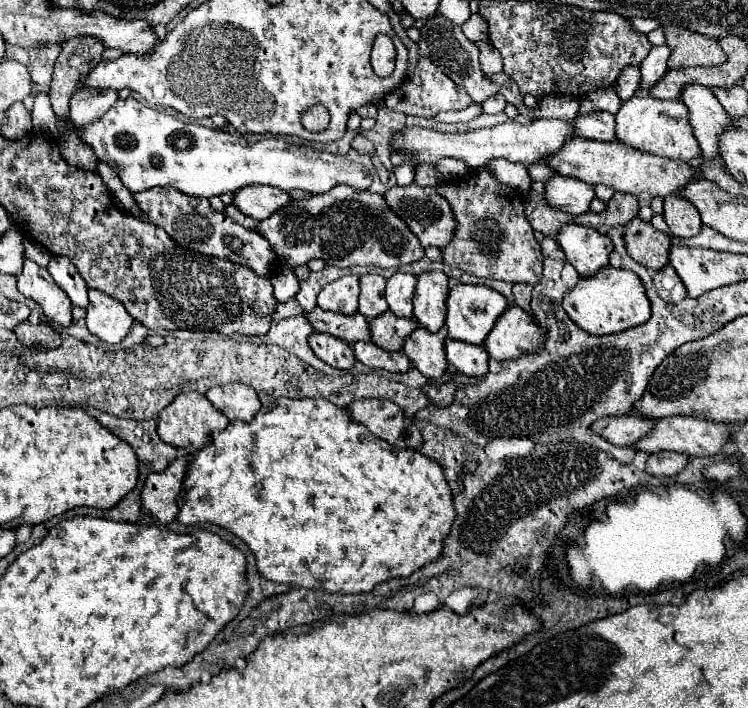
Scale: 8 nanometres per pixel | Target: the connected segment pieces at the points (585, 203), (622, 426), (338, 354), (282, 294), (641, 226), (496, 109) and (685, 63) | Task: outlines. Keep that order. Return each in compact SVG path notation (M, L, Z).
M554 177L546 183L546 199L552 207L564 209L572 215L582 215L590 209L594 187L574 177Z
M618 415L618 417L602 417L592 425L592 431L606 437L614 445L634 447L642 437L652 431L656 421L650 417L638 415Z
M312 333L308 337L308 343L318 359L322 359L324 363L328 363L336 369L352 369L352 365L356 361L352 349L344 341L332 337L332 335Z
M280 265L272 275L270 275L272 287L274 287L274 297L278 301L288 301L292 297L296 297L298 293L298 279L294 275L292 269L288 269L288 265Z
M634 217L624 227L624 247L634 261L658 271L668 263L670 237L640 217Z
M498 93L498 95L492 95L492 97L488 97L488 99L484 101L484 113L490 113L490 115L502 113L504 107L506 107L506 99L504 99L500 93Z
M662 25L666 35L666 45L670 47L670 69L696 67L696 65L722 65L726 61L724 51L716 39L704 37L682 29L680 25Z

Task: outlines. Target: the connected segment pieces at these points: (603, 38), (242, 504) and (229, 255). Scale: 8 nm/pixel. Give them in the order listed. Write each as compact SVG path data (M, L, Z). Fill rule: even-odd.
M482 1L482 17L490 27L490 43L500 51L504 61L504 73L512 77L520 93L532 95L574 95L584 97L594 89L614 85L622 69L634 65L638 67L650 53L652 45L648 37L636 33L628 19L618 17L610 11L586 11L568 5L548 5L548 3L522 3L522 1Z
M280 397L278 403L272 407L262 407L250 423L244 421L232 421L224 431L212 433L212 443L196 453L190 455L192 461L188 465L188 473L184 479L184 491L178 497L178 521L184 525L196 525L196 523L216 523L228 531L232 531L236 537L240 537L248 547L252 549L256 557L258 571L278 583L288 583L292 587L304 587L304 589L326 589L330 593L364 593L372 591L378 583L394 579L394 577L410 577L412 571L418 571L424 567L424 563L430 563L440 557L442 543L446 535L450 533L450 527L456 519L456 509L452 503L452 491L444 477L444 469L438 461L424 457L420 451L414 449L396 449L394 445L388 445L386 441L380 441L378 437L372 437L368 433L366 425L360 425L352 421L348 409L342 409L328 399L288 399Z
M152 187L140 193L134 193L136 205L148 215L150 223L162 227L178 245L194 249L204 255L228 259L236 265L244 265L252 269L256 275L268 275L274 265L274 251L260 233L250 231L228 219L224 213L212 209L208 199L204 197L188 197L172 187Z

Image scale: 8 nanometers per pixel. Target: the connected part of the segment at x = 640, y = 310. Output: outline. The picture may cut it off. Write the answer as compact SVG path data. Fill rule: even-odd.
M606 265L594 277L580 277L576 287L564 295L562 301L568 317L590 335L612 335L618 331L626 331L650 319L650 301L646 297L644 285L640 277L632 271L614 269Z

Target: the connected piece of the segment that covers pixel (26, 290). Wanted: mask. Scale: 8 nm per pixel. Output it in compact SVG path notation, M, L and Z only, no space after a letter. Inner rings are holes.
M24 259L24 271L16 275L18 291L36 301L48 319L66 327L72 323L72 303L68 295L56 285L48 269L38 267L34 261Z

